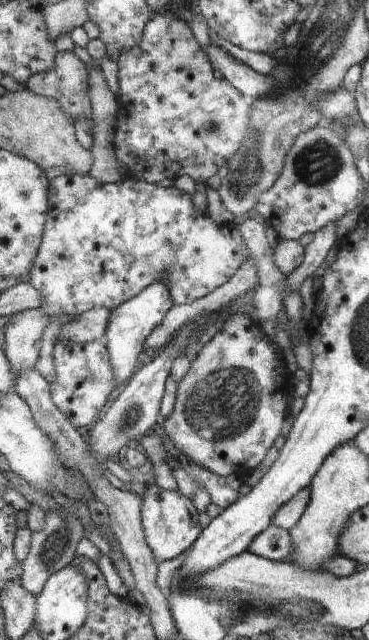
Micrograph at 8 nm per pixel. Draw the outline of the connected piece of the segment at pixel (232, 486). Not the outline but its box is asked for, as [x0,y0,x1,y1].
[190,462,243,510]

